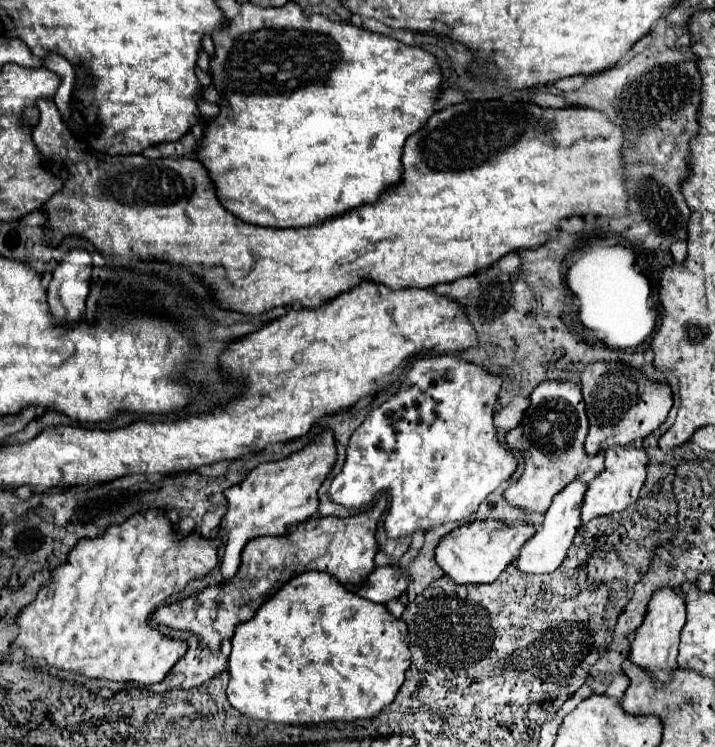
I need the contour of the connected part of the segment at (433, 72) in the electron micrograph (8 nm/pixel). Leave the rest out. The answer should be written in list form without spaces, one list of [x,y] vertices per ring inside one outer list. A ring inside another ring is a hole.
[[[244,2],[240,14],[232,18],[228,26],[212,32],[212,40],[214,40],[214,56],[210,58],[212,84],[220,96],[226,94],[224,102],[228,112],[222,112],[220,116],[216,116],[214,122],[210,120],[206,124],[204,136],[200,138],[200,142],[196,142],[196,156],[206,166],[208,176],[212,184],[216,186],[216,196],[220,198],[220,204],[228,212],[232,212],[234,216],[238,216],[240,220],[248,224],[274,226],[274,228],[298,228],[298,226],[308,226],[308,224],[338,216],[360,204],[376,202],[376,198],[380,198],[380,194],[388,186],[398,184],[402,176],[400,156],[402,156],[406,136],[420,130],[426,124],[428,116],[434,114],[434,100],[438,100],[438,94],[440,94],[442,72],[434,56],[430,56],[418,46],[406,46],[384,34],[374,34],[352,24],[332,22],[320,14],[306,16],[296,2],[286,2],[280,8],[274,8],[274,6],[262,8],[258,4]]]

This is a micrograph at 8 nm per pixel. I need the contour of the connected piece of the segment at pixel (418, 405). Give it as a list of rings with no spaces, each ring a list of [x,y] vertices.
[[[452,354],[418,358],[404,376],[398,392],[382,406],[372,408],[350,436],[346,462],[342,472],[332,480],[330,498],[346,508],[362,508],[368,506],[376,494],[388,490],[390,510],[386,516],[386,532],[390,538],[414,534],[416,530],[430,530],[444,522],[468,520],[482,500],[508,480],[518,466],[516,456],[500,444],[492,422],[500,384],[502,378],[498,374],[490,374],[482,366]]]

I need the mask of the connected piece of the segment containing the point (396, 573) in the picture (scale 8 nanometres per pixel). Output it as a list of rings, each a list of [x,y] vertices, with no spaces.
[[[378,566],[368,580],[358,588],[358,594],[366,600],[386,604],[392,598],[398,598],[410,582],[410,574],[404,568],[396,566]]]

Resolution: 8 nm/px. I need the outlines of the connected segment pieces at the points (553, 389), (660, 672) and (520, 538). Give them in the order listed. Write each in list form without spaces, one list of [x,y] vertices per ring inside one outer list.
[[[544,380],[534,388],[530,398],[532,404],[528,406],[522,422],[506,434],[506,446],[514,452],[520,452],[524,456],[526,466],[524,466],[524,474],[512,486],[506,488],[504,496],[510,504],[520,506],[524,512],[546,512],[552,498],[576,476],[580,476],[586,484],[592,478],[596,478],[596,474],[604,468],[604,452],[588,454],[584,450],[584,436],[588,434],[588,416],[586,416],[580,384],[574,384],[572,380]]]
[[[658,588],[648,604],[648,612],[636,628],[636,638],[630,648],[630,658],[634,664],[650,670],[656,680],[668,682],[670,672],[676,668],[676,656],[678,656],[678,644],[680,644],[680,630],[686,622],[686,604],[684,598],[678,596],[672,588]]]
[[[496,518],[474,520],[454,528],[440,540],[436,548],[436,562],[456,584],[490,584],[510,562],[516,560],[520,548],[534,532],[536,528],[530,520],[514,520],[512,524]]]

